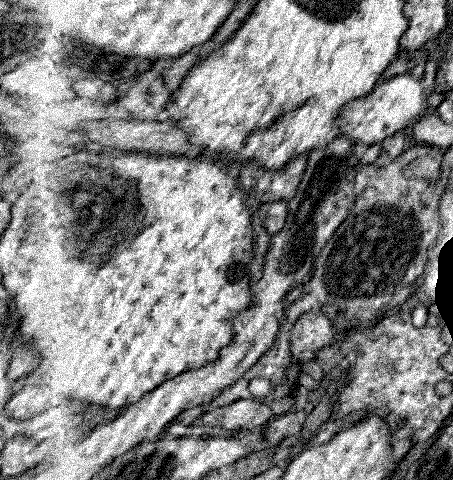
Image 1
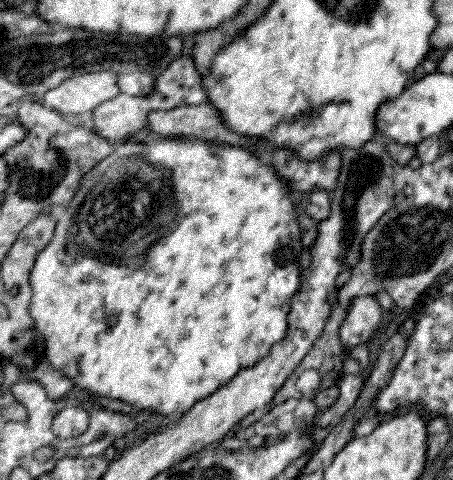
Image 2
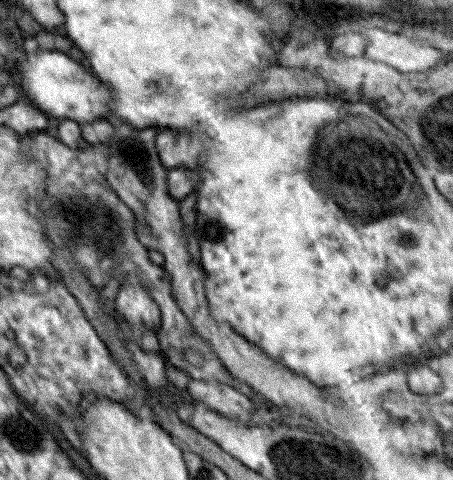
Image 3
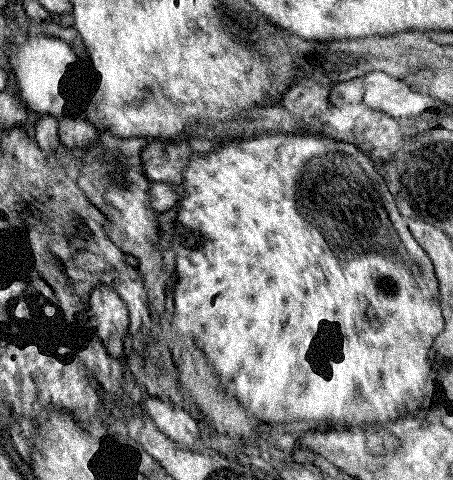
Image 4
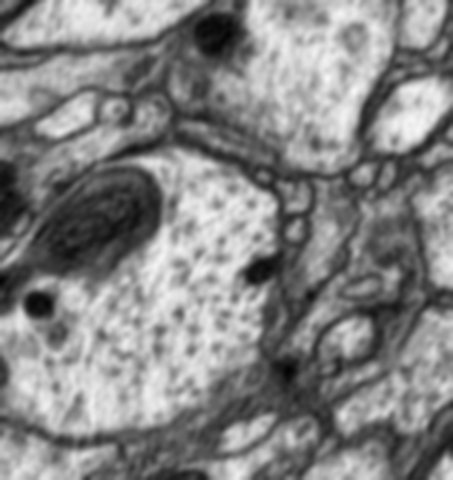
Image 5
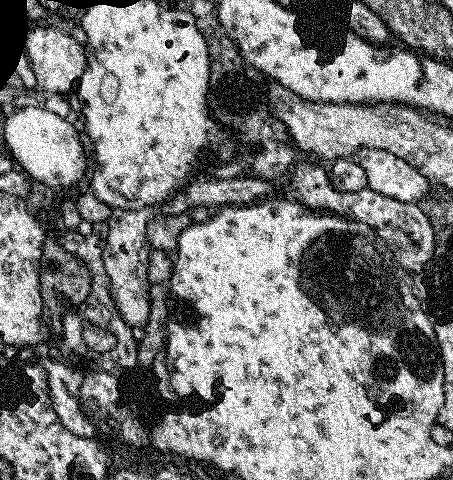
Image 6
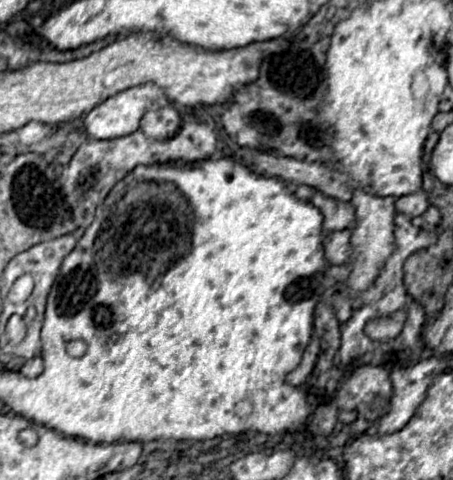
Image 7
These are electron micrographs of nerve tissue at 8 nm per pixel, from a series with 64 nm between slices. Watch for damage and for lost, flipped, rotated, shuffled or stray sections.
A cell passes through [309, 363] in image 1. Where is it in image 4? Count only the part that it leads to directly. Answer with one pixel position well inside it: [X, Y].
[109, 374]

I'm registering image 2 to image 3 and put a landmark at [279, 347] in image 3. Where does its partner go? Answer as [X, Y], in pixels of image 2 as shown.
[222, 372]

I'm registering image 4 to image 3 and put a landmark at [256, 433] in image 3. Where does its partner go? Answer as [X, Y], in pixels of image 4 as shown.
[197, 460]

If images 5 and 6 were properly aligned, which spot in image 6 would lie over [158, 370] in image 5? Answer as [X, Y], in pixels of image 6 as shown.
[277, 425]

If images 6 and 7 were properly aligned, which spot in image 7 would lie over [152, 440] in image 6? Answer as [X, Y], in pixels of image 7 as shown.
[306, 424]

